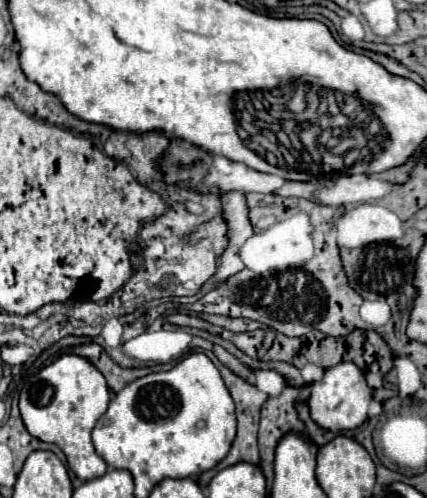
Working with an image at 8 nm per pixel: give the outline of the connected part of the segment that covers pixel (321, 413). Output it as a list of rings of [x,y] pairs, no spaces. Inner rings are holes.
[[[341,362],[339,366],[327,368],[323,380],[311,384],[311,396],[307,400],[311,420],[323,430],[341,432],[355,430],[367,420],[369,404],[373,400],[373,390],[367,386],[363,372],[353,362]]]

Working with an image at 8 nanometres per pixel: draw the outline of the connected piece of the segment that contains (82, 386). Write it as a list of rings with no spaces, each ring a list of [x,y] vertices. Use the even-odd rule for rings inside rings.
[[[65,354],[43,368],[23,386],[19,398],[19,410],[29,434],[43,442],[57,444],[79,480],[91,480],[107,472],[105,460],[95,452],[91,442],[91,430],[105,414],[107,404],[109,388],[103,374],[89,360],[75,354]]]

